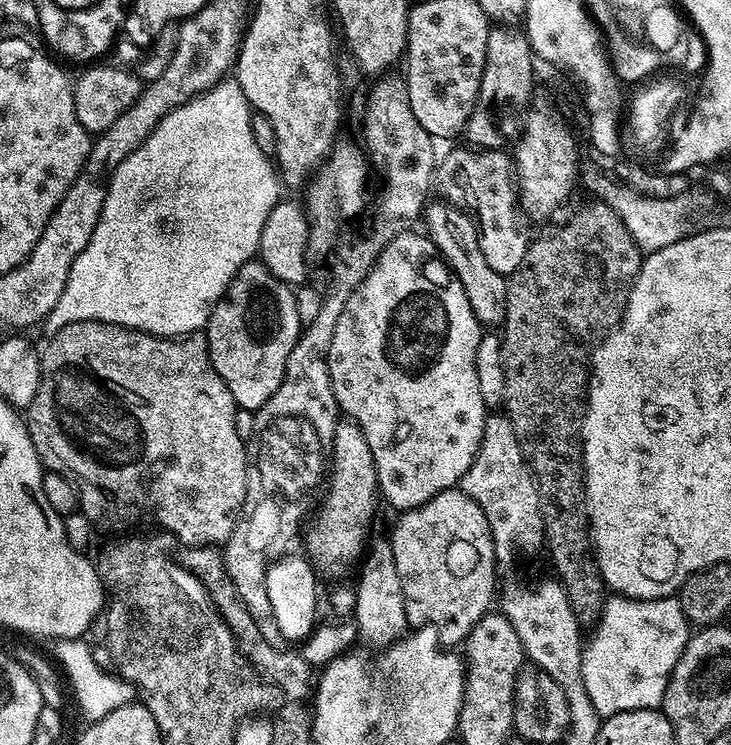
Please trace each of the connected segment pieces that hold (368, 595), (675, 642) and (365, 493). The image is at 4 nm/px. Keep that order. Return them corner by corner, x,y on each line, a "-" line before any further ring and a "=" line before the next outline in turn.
387,539
371,545
370,551
363,559
360,581
354,584
356,593
356,612
354,623
359,639
373,644
376,650
391,646
409,631
406,618
406,606
402,594
402,582
398,578
398,570
394,566
394,554
391,543
=
609,595
594,631
592,641
584,644
582,658
582,678
586,682
586,694
590,694
590,702
594,702
594,710
598,710
601,718
607,718
630,710
659,709
664,703
670,674
690,635
690,622
684,616
679,599
663,596
653,600
637,600
635,596
=
337,423
331,429
328,493
304,536
308,560
317,573
325,572
328,576
342,575
356,559
359,561
365,555
370,544
368,535
372,532
372,519
376,516
378,501
376,467
374,454
370,454
370,442
366,442
366,434
362,434
357,424
343,423

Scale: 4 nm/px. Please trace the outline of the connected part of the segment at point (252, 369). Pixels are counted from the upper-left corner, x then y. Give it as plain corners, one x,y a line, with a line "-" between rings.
259,259
249,260
242,266
242,270
238,270
222,299
212,307
206,329
210,362
218,378
226,382
226,390
230,390
237,409
245,408
255,413
275,394
278,386
282,386
290,350
294,350
301,331
295,291
278,278
274,278
274,274
270,274
270,270
266,270
266,266
261,264

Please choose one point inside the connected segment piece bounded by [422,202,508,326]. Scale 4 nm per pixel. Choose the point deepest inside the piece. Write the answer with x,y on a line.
455,235

